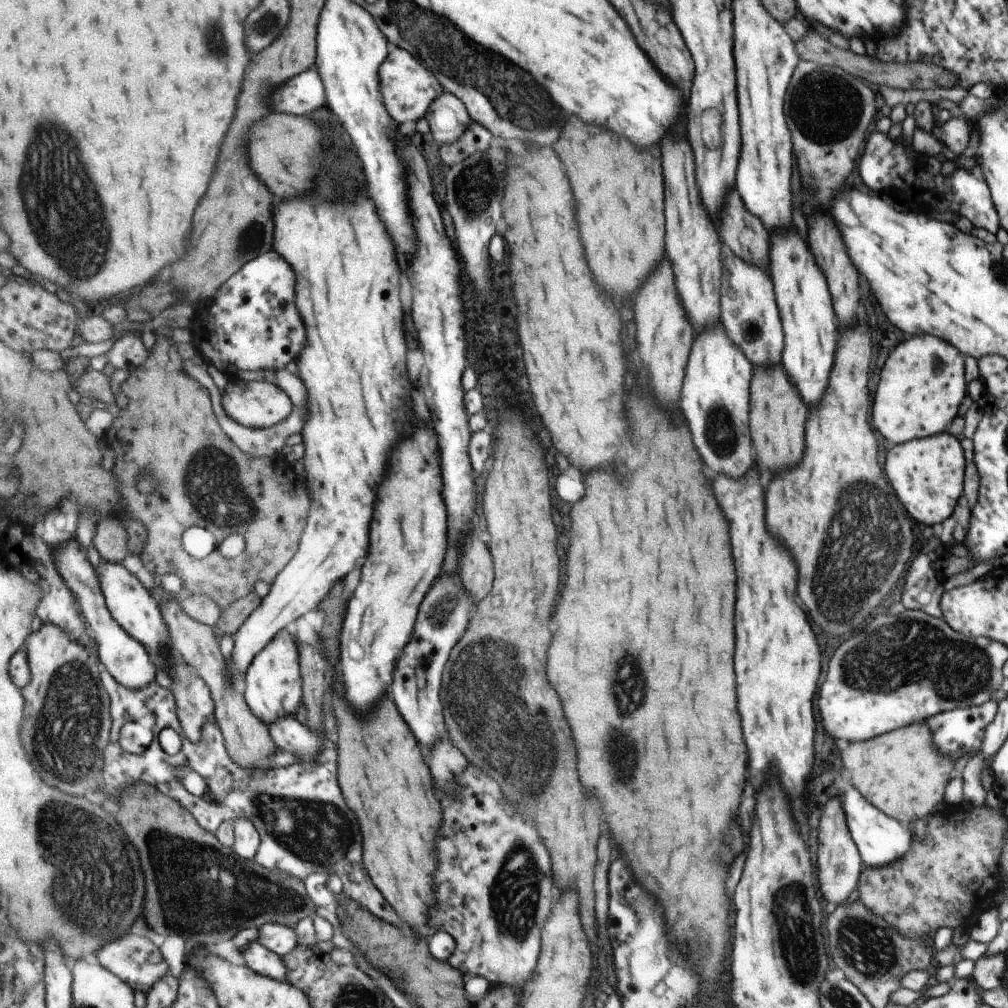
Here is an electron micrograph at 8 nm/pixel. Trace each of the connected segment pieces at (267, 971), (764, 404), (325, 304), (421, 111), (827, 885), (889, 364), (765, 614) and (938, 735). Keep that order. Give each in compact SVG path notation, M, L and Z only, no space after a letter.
M259 941L251 942L249 947L242 952L242 956L246 965L255 972L263 976L271 976L275 980L283 980L283 982L287 980L287 966L282 957L265 948Z
M781 364L755 367L755 384L750 386L749 405L749 425L751 436L755 436L755 462L759 464L759 468L785 470L787 466L799 462L807 408L801 402L795 386L787 380Z
M333 172L321 180L319 192L305 198L283 200L273 208L273 214L273 246L295 268L297 308L307 324L307 348L299 360L298 374L311 396L311 418L307 420L302 439L307 446L304 474L313 504L298 555L271 585L259 608L233 635L234 649L227 665L227 676L240 687L245 685L247 670L255 656L265 650L279 632L292 628L297 618L318 610L333 586L355 570L359 558L367 556L373 500L377 500L377 488L383 480L389 452L407 428L413 388L407 374L409 346L403 334L401 266L395 242L385 222L379 218L375 202L365 192L359 192L355 178Z
M390 46L390 55L383 61L379 76L384 103L398 124L423 123L431 103L445 91L438 77L430 69L422 65L407 49L397 46Z
M831 794L829 800L820 808L819 828L817 828L817 852L815 852L815 868L819 872L819 892L827 902L841 904L847 900L847 896L855 890L857 878L859 878L859 858L858 848L851 840L849 829L846 825L845 813L842 809L839 796Z
M923 336L921 344L931 350L927 362L911 362L909 342L905 342L891 350L879 372L871 424L875 424L875 430L893 445L943 432L955 418L957 408L965 396L961 354L943 340L931 336Z
M753 464L741 478L715 476L715 496L723 500L723 512L731 520L731 544L735 544L735 560L739 560L739 644L735 644L735 672L739 672L739 712L743 712L743 736L747 736L749 780L759 788L765 772L775 768L783 780L783 790L791 800L803 790L805 778L813 766L813 696L819 678L819 650L815 636L807 624L807 616L793 602L797 568L789 552L773 538L763 524L763 492L757 482L759 472Z
M987 701L980 706L939 712L938 715L931 716L924 722L931 728L931 736L934 737L933 744L939 750L939 754L957 762L961 756L979 751L986 728L994 721L993 714L995 714L995 702Z

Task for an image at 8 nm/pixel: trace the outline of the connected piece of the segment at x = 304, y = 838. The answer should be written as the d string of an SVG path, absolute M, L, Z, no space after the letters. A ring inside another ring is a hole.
M100 664L101 682L109 692L111 700L112 730L111 742L105 750L105 764L102 774L101 788L108 800L120 803L121 792L137 782L145 782L161 790L165 796L177 800L183 808L187 808L199 826L207 832L217 833L223 822L236 822L239 818L253 820L261 836L261 847L256 862L273 872L283 872L295 878L305 880L313 872L333 870L343 882L343 896L355 900L361 908L373 912L377 918L391 924L405 926L395 908L387 902L381 890L374 884L363 860L363 834L357 822L355 812L347 806L343 792L339 788L338 758L339 752L334 744L327 747L321 760L311 764L311 768L303 764L289 767L255 768L247 770L239 766L229 754L225 745L226 737L222 734L217 721L209 720L203 728L201 742L191 742L178 716L175 694L171 689L161 688L157 682L151 682L143 688L127 688ZM149 714L155 719L155 740L149 749L142 754L129 754L119 744L121 728L127 722L138 721ZM165 728L174 729L182 738L182 747L174 756L169 756L161 744L159 734ZM179 766L189 766L205 778L208 790L213 794L211 800L205 801L194 796L183 786L177 776Z

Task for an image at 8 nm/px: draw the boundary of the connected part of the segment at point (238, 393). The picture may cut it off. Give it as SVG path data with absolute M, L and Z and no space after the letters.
M236 377L229 381L224 390L222 406L231 418L235 418L239 424L251 426L251 428L272 428L283 423L294 412L294 402L283 388L279 388L278 385L271 382L246 382Z

